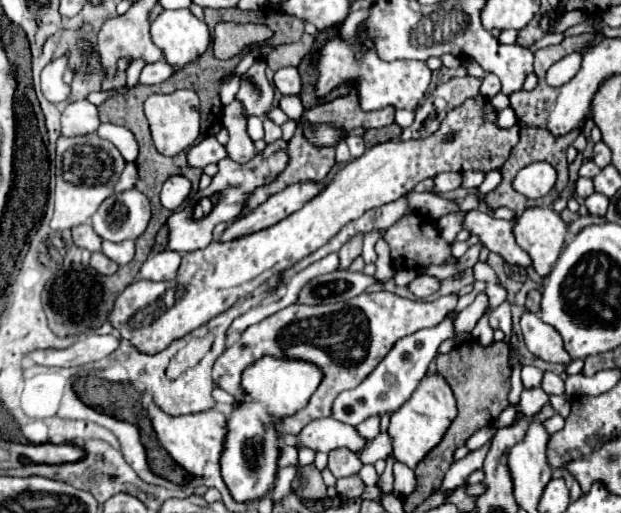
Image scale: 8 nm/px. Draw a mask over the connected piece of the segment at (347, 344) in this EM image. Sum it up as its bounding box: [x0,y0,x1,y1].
[213,291,459,433]

